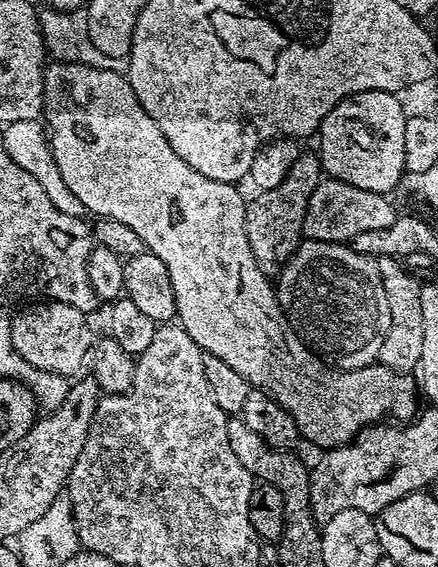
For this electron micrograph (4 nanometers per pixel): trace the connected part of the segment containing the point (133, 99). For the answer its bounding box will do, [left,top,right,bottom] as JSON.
[42,63,418,451]

